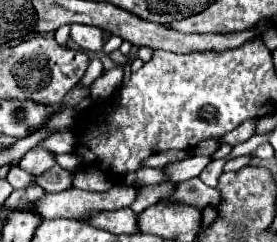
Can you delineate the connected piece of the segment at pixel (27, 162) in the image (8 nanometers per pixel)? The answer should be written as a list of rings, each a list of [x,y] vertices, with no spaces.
[[[32,149],[32,151],[28,151],[28,153],[20,159],[18,165],[20,165],[24,171],[32,173],[32,175],[40,175],[40,173],[44,173],[46,169],[50,169],[50,167],[56,165],[52,157],[54,157],[54,153],[50,153],[50,151],[46,151],[46,149]]]

